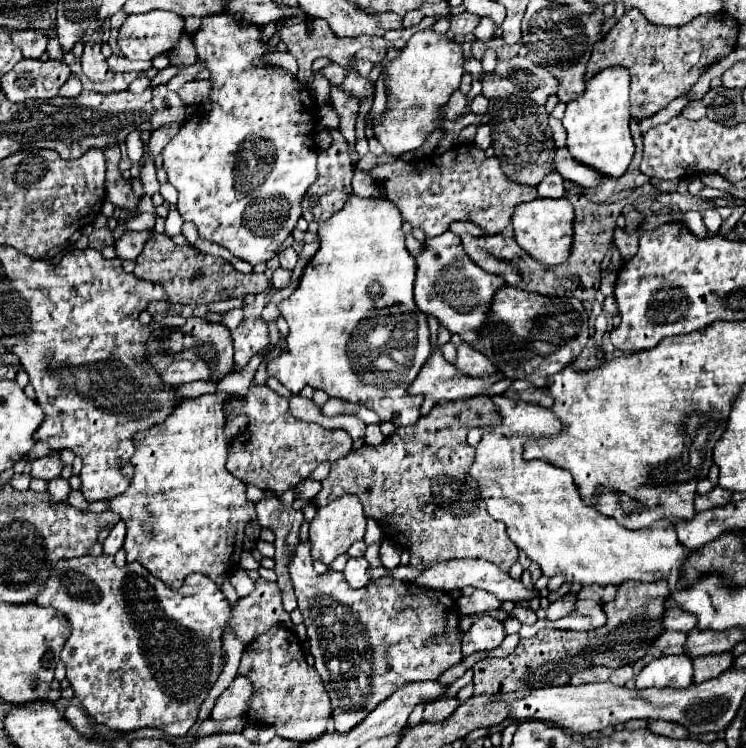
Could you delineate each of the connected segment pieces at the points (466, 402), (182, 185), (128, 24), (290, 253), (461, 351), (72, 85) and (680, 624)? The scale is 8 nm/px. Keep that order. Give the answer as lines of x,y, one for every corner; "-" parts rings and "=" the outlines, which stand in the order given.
488,396
438,400
434,408
416,424
398,428
396,434
386,438
380,446
364,444
362,448
352,450
348,456
336,460
332,464
330,476
322,480
322,492
312,502
320,508
344,494
354,494
360,498
364,514
372,516
380,526
386,526
386,522
394,522
394,518
406,518
406,514
410,514
410,534
384,534
384,538
392,536
392,542
410,552
410,566
426,568
454,558
482,558
496,566
502,566
502,570
510,570
510,566
518,560
518,548
514,546
514,542
510,542
510,538
506,538
502,522
494,520
486,512
476,480
466,474
466,468
470,468
474,460
474,450
467,442
469,430
472,427
496,427
500,422
502,418
=
214,14
214,16
202,18
202,24
200,24
198,32
192,36
192,42
194,42
194,48
196,48
196,54
198,54
198,62
204,62
206,68
210,70
210,86
212,86
212,90
210,90
210,106
212,108
208,112
194,114
194,118
188,118
182,124
180,132
162,150
164,170
168,172
168,182
174,184
176,190
178,190
178,194
180,194
176,208
182,214
182,218
188,220
188,222
192,222
198,228
200,238
212,240
212,242
228,248
236,258
246,260
252,266
256,266
258,262
268,262
278,252
278,248
290,236
290,232
294,230
294,226
296,226
296,222
298,222
298,218
302,214
300,202
302,202
306,190
318,178
316,146
314,146
314,128
316,128
316,106
314,106
314,98
310,96
308,88
294,74
290,74
282,66
274,64
272,60
262,60
262,58
268,58
270,52
272,52
268,48
268,42
262,40
262,32
264,32
262,26
254,26
254,24
242,26
240,22
236,22
234,18
230,18
230,14
=
152,10
146,14
130,14
120,28
118,46
128,60
152,60
174,48
182,26
184,20
174,12
=
292,246
286,248
286,250
282,250
282,252
278,254
278,258
280,258
280,266
286,268
286,270
292,270
292,268
296,266
296,262
298,262
298,254
294,252
=
462,342
462,346
456,348
456,360
454,360
456,368
462,370
468,376
490,376
496,372
494,364
480,352
476,350
472,344
=
74,74
60,88
60,96
78,96
80,92
82,92
82,84
80,84
80,80
=
670,608
664,614
664,628
666,630
688,632
688,630
694,630
696,624
698,624
698,618
694,618
694,614
690,614
686,610
680,610
680,608

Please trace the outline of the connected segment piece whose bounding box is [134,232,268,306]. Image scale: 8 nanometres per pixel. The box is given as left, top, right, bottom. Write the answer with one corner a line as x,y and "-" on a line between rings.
152,234
152,238
146,242
142,254
136,260
134,274
142,280
154,280
164,286
168,294
170,304
212,304
228,298
244,298
248,294
260,294
268,288
268,278
264,274
242,274
238,272
228,260
214,258
208,254
198,252
194,246
174,244
164,234

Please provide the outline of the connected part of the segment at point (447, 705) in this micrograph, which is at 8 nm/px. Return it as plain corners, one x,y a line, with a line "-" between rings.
442,696
424,708
424,722
444,722
458,706
456,696

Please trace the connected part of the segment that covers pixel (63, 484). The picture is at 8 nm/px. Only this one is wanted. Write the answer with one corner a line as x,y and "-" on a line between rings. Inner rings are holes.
54,478
54,482
48,482
48,494
52,504
68,504
68,494
70,494
70,484
64,478

